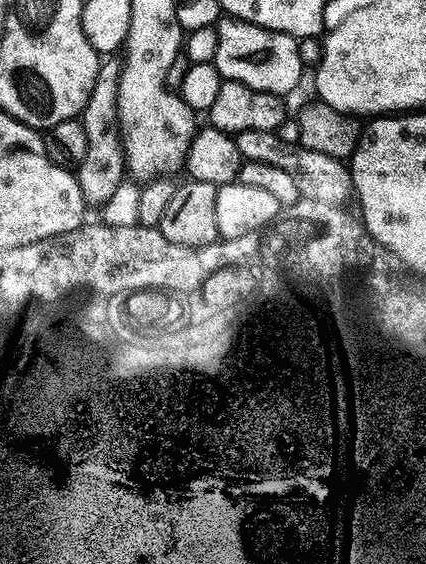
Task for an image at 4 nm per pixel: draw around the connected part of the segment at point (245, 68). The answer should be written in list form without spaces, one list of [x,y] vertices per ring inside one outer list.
[[[233,18],[219,19],[217,25],[218,41],[216,42],[216,58],[213,64],[218,68],[223,80],[244,82],[244,86],[252,86],[252,90],[264,90],[283,98],[302,80],[302,52],[298,49],[299,41],[283,32],[273,32],[255,24]]]

